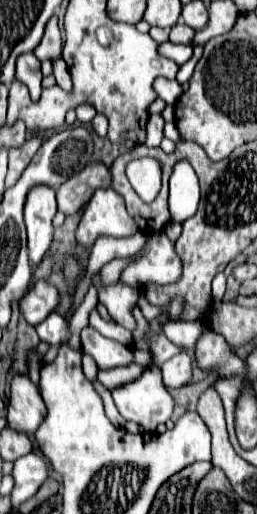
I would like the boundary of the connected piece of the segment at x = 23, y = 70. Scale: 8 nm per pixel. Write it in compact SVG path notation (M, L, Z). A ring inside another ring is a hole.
M25 53L25 55L19 57L19 61L17 61L17 79L23 81L29 87L29 93L31 93L33 101L37 101L41 97L41 89L43 89L41 87L41 81L43 81L41 63L33 53Z

